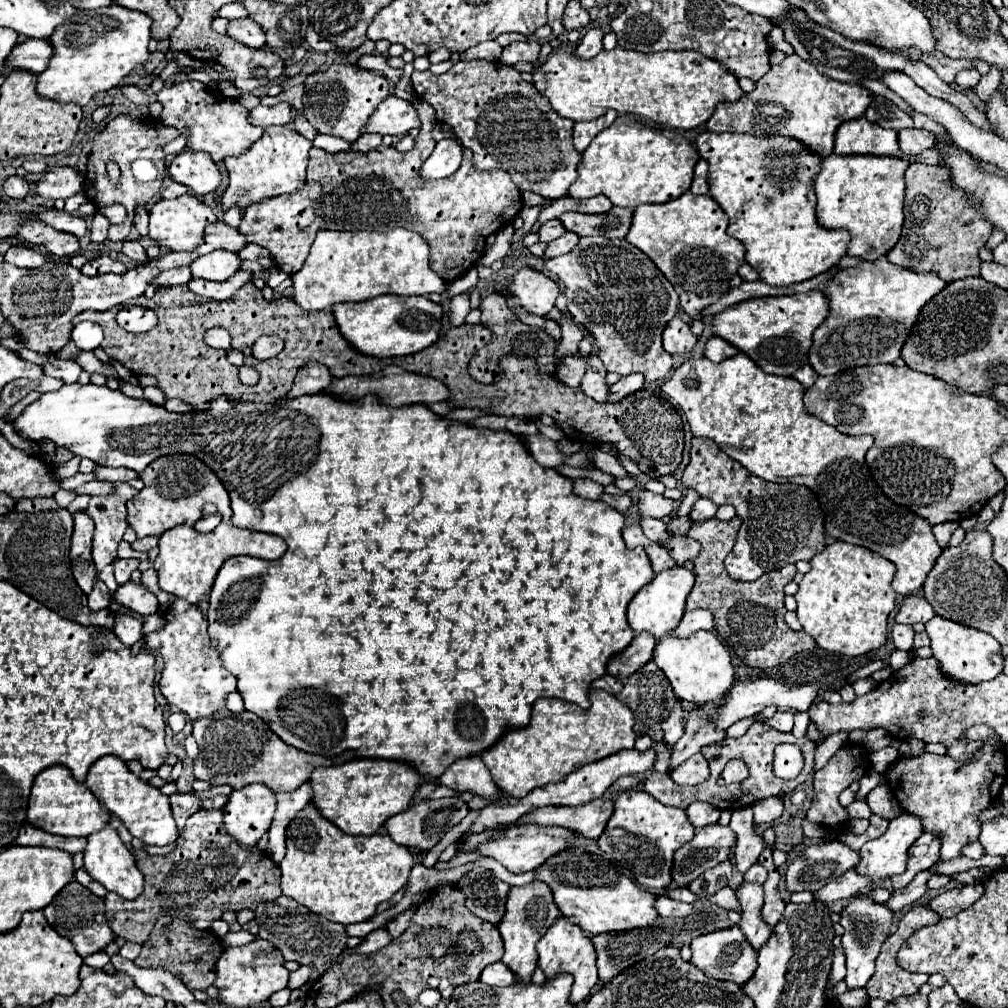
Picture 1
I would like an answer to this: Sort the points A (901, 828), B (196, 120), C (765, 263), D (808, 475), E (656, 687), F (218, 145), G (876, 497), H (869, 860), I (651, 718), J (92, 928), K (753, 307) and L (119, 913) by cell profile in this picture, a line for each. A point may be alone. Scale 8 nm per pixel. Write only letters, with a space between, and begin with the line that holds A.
A H
B F
C
D G
E I
J
K
L

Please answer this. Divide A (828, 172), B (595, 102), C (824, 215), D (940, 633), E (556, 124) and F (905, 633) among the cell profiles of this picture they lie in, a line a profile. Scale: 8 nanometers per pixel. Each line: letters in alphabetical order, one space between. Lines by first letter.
A C
B
D
E
F

